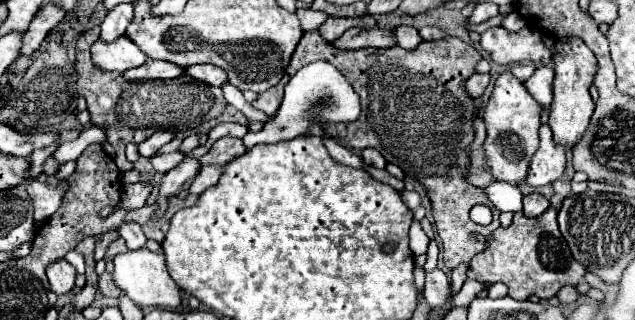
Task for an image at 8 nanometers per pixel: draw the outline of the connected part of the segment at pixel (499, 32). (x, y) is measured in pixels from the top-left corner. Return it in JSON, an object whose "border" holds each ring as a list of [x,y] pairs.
{"border":[[[492,27],[482,33],[482,49],[492,55],[492,61],[500,65],[514,65],[520,61],[542,61],[552,67],[552,51],[542,43],[540,31],[522,27],[516,33],[508,33],[504,27]]]}

